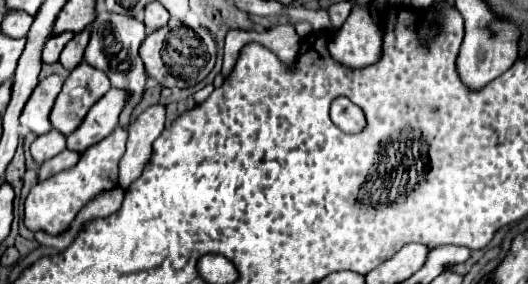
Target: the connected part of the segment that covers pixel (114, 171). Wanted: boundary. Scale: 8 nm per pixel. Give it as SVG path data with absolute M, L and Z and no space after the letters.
M117 126L107 138L87 148L73 168L67 168L45 182L39 182L25 200L25 226L31 232L45 232L51 236L67 232L79 210L89 204L89 200L119 186L119 160L125 154L125 142L127 130Z

